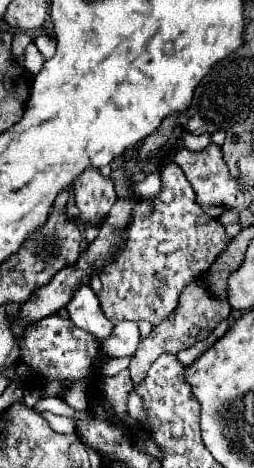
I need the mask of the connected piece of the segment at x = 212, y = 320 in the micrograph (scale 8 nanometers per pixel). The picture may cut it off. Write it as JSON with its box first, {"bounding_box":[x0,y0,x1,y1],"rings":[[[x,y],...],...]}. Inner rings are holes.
{"bounding_box":[129,281,231,385],"rings":[[[193,281],[191,285],[187,285],[187,289],[181,293],[179,297],[179,305],[177,309],[159,325],[151,331],[151,335],[147,339],[143,339],[139,343],[139,349],[137,353],[133,355],[131,359],[131,365],[129,365],[129,371],[131,371],[131,381],[135,385],[139,385],[145,377],[147,377],[147,371],[149,367],[153,365],[153,361],[163,355],[163,353],[179,353],[183,349],[189,349],[193,347],[197,341],[203,341],[207,339],[213,329],[223,321],[227,319],[231,313],[231,305],[227,303],[227,299],[215,299],[213,295],[207,295],[207,289],[203,289],[201,281]]]}

